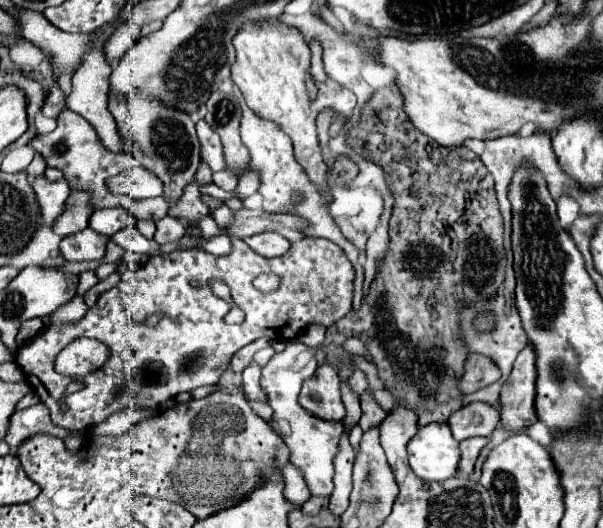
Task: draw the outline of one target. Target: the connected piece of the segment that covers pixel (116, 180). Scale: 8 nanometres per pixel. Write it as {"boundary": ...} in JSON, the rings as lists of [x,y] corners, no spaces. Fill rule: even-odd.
{"boundary":[[[131,167],[121,175],[109,179],[109,189],[119,195],[129,195],[137,201],[163,196],[161,179],[145,167]]]}

